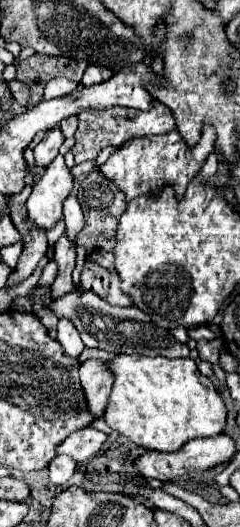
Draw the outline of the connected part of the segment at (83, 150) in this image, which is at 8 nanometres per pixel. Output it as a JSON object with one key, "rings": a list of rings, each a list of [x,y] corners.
{"rings":[[[155,102],[151,110],[123,110],[119,106],[113,106],[111,110],[83,110],[79,116],[79,126],[75,132],[75,146],[71,148],[75,156],[75,164],[81,164],[85,160],[95,160],[97,154],[105,146],[121,146],[133,138],[141,136],[153,136],[153,134],[167,134],[175,128],[175,118],[167,106]]]}

